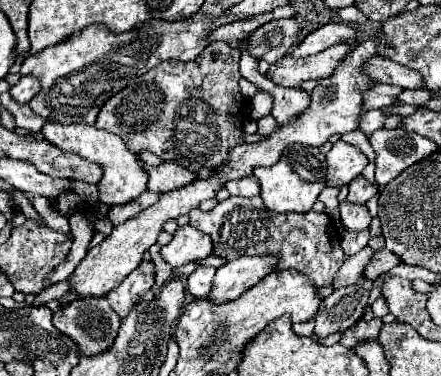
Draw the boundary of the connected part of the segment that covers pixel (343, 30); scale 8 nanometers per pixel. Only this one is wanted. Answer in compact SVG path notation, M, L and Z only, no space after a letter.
M326 24L322 28L318 28L316 32L308 34L304 38L304 42L292 52L292 56L310 56L310 54L318 54L334 44L342 44L342 42L354 42L356 40L356 30L348 24Z

